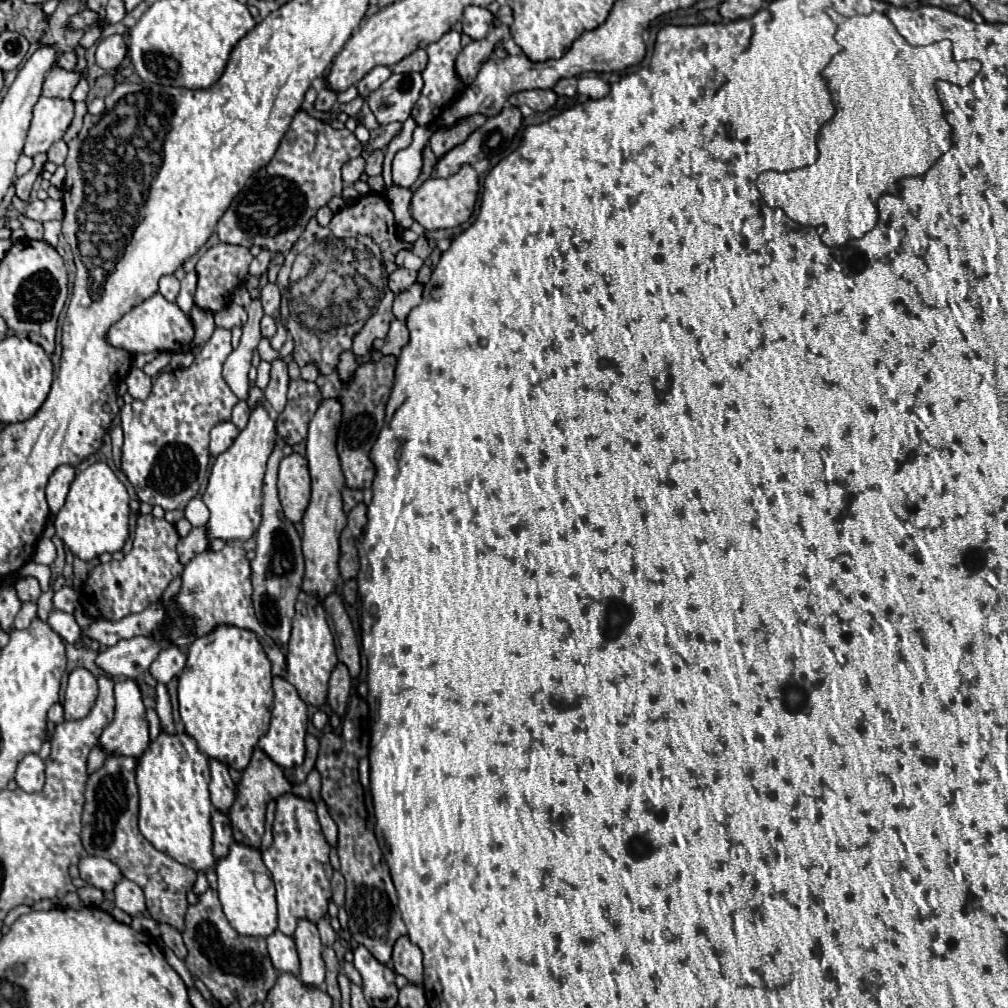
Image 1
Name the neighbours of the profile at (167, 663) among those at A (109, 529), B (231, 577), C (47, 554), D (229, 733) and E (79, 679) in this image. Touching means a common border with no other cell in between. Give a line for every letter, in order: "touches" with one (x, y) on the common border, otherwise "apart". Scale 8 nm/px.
A: apart
B: touches (178, 647)
C: apart
D: touches (184, 664)
E: apart

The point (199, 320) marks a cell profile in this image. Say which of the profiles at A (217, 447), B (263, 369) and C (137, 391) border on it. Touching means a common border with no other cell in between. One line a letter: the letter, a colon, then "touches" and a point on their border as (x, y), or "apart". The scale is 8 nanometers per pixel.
A: apart
B: apart
C: apart

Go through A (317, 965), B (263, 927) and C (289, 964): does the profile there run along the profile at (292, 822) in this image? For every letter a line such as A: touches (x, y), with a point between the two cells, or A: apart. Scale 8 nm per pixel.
A: touches (298, 922)
B: touches (276, 905)
C: touches (284, 933)

